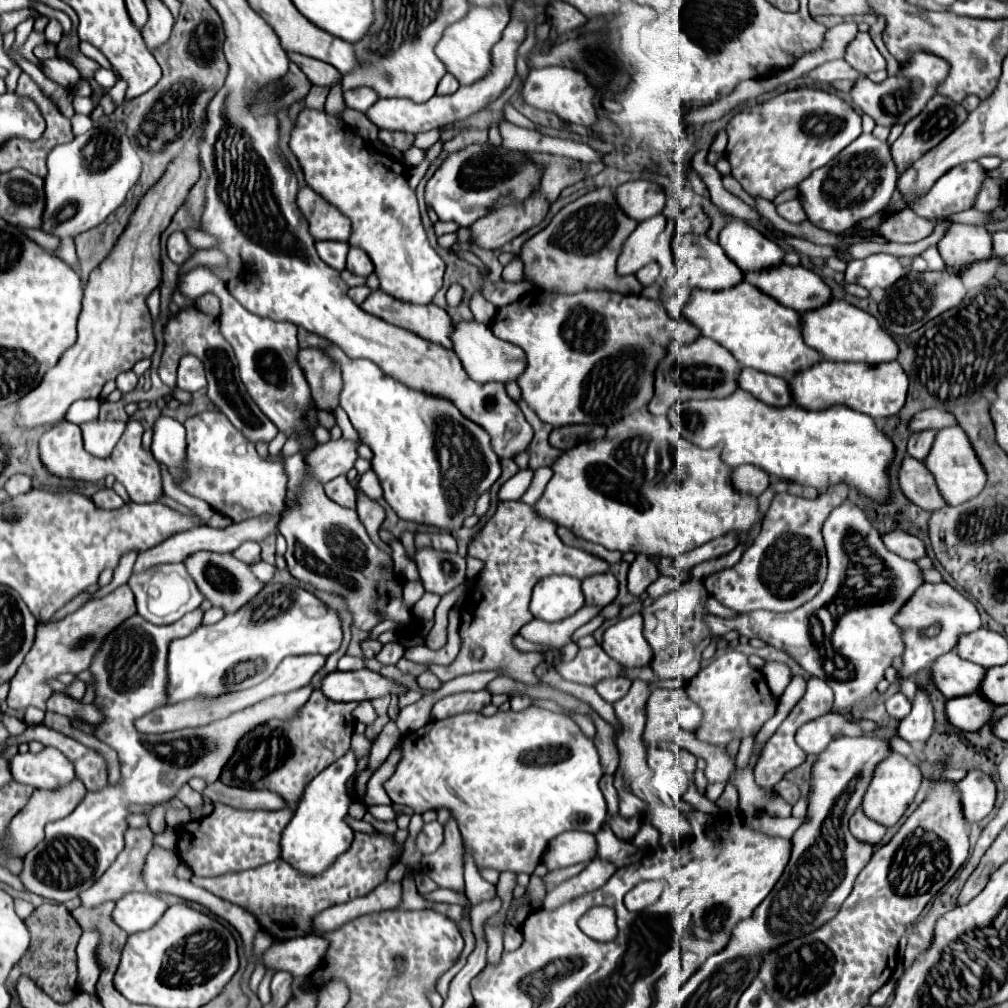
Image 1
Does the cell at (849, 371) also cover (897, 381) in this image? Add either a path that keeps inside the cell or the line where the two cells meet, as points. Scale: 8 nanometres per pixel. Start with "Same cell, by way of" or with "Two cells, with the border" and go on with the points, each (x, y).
Same cell, by way of (878, 391)

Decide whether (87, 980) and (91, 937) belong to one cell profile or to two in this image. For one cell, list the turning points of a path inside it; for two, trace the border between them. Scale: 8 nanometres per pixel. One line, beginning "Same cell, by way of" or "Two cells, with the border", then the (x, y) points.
Same cell, by way of (86, 959)

